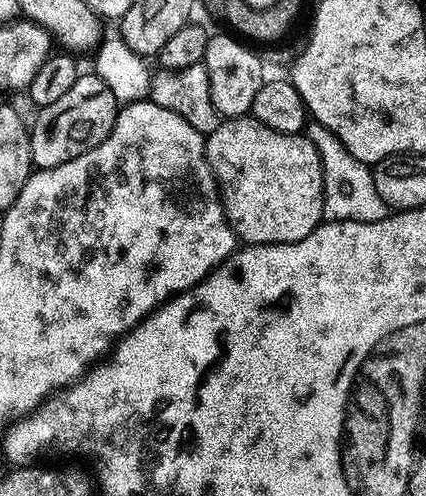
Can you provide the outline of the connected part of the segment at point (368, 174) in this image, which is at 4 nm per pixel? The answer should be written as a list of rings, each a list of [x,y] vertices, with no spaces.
[[[315,122],[309,123],[306,128],[308,139],[314,142],[314,146],[320,155],[322,170],[324,171],[324,220],[331,222],[333,220],[357,220],[358,222],[378,222],[382,218],[390,215],[390,209],[382,194],[378,194],[378,186],[374,186],[372,177],[372,168],[363,164],[354,154],[346,150],[343,142],[331,132],[326,126]]]

